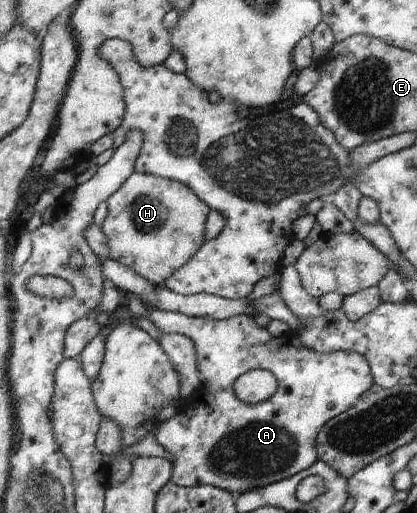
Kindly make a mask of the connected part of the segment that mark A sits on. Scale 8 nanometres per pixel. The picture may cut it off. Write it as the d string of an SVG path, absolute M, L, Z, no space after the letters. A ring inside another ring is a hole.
M149 307L148 319L162 333L181 333L192 339L197 369L202 373L200 385L182 411L177 410L174 416L162 422L154 431L156 442L172 457L171 481L183 488L212 485L236 496L308 469L318 461L316 436L322 426L350 409L358 397L374 384L370 366L359 353L318 353L310 347L304 347L295 332L288 331L280 337L272 337L266 328L255 323L252 316L237 315L217 320ZM267 368L277 379L278 391L271 399L257 404L240 401L233 386L238 376L250 370Z

